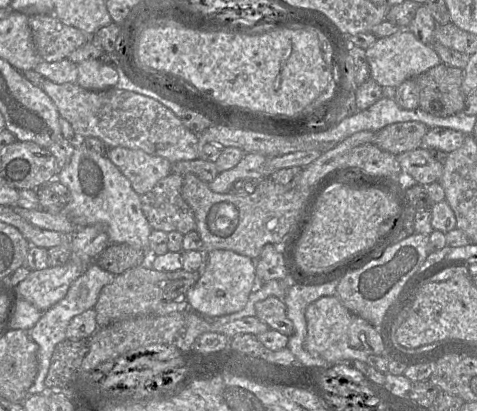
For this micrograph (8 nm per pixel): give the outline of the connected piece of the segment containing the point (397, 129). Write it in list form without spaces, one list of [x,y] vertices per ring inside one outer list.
[[[420,121],[398,122],[375,132],[374,142],[383,151],[394,155],[420,148],[429,127]]]

